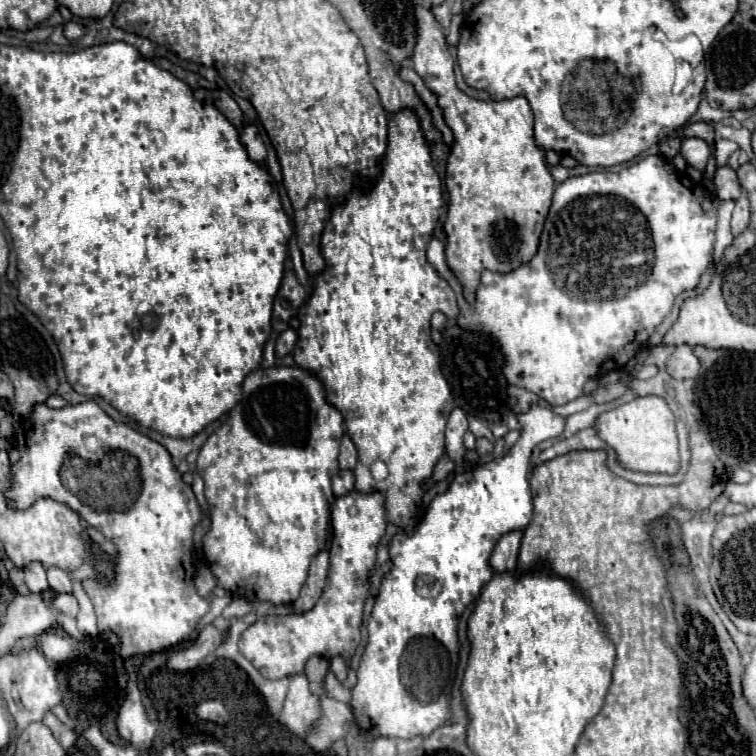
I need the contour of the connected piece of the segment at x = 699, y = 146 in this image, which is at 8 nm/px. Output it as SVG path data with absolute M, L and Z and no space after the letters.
M697 137L683 139L681 155L691 167L695 167L697 171L705 171L707 159L711 157L711 145L705 139L697 139Z

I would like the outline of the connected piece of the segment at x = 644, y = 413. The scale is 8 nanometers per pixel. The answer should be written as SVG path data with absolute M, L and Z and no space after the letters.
M641 397L613 411L607 411L597 421L597 433L603 441L615 447L623 467L645 473L675 473L679 469L677 435L673 413L661 397Z

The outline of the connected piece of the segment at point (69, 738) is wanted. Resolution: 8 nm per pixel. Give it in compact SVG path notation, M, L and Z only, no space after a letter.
M47 713L47 715L43 717L43 723L51 729L53 737L55 737L65 749L69 749L69 747L75 743L75 733L73 733L73 729L69 729L67 725L63 725L53 713Z

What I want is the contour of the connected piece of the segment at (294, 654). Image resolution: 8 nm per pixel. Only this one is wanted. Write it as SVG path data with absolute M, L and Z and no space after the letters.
M351 491L337 497L331 507L331 571L323 595L315 607L301 615L285 617L263 617L257 619L239 641L239 651L263 673L267 679L281 679L303 671L305 661L311 655L335 657L343 655L349 659L359 645L359 627L363 615L363 603L369 593L369 571L375 563L375 551L385 535L387 511L385 495L379 491L361 493Z

